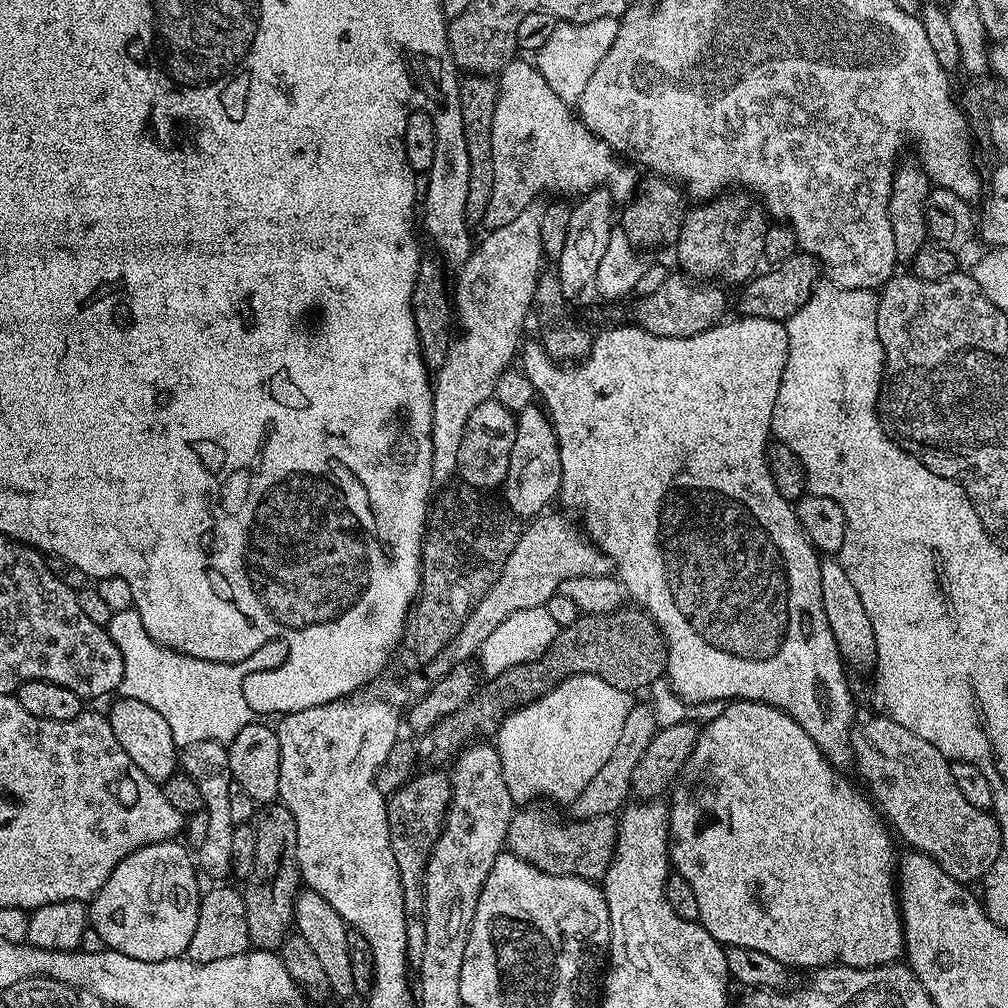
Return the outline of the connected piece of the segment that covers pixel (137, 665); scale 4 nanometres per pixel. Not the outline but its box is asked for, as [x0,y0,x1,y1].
[106,607,254,746]

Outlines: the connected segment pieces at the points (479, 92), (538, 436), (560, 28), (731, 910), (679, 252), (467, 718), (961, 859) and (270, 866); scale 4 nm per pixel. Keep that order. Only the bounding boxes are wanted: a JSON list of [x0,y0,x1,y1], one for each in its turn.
[[460,74,499,222],[502,407,561,518],[534,18,620,106],[668,700,904,970],[674,194,770,286],[418,606,668,766],[850,714,1000,886],[242,802,302,950]]

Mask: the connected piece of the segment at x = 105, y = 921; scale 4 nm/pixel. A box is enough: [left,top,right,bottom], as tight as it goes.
[91,839,202,962]

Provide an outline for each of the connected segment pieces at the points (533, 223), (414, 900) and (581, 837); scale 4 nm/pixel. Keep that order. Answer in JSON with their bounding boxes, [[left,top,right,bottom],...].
[[432,202,546,486],[387,771,452,914],[507,806,617,881]]

